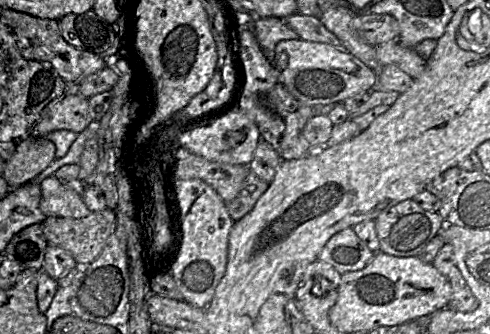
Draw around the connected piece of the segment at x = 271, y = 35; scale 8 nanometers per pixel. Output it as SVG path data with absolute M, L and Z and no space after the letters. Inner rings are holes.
M276 17L254 20L254 34L262 51L272 64L273 53L278 42L300 39L299 35L289 28L283 20Z

